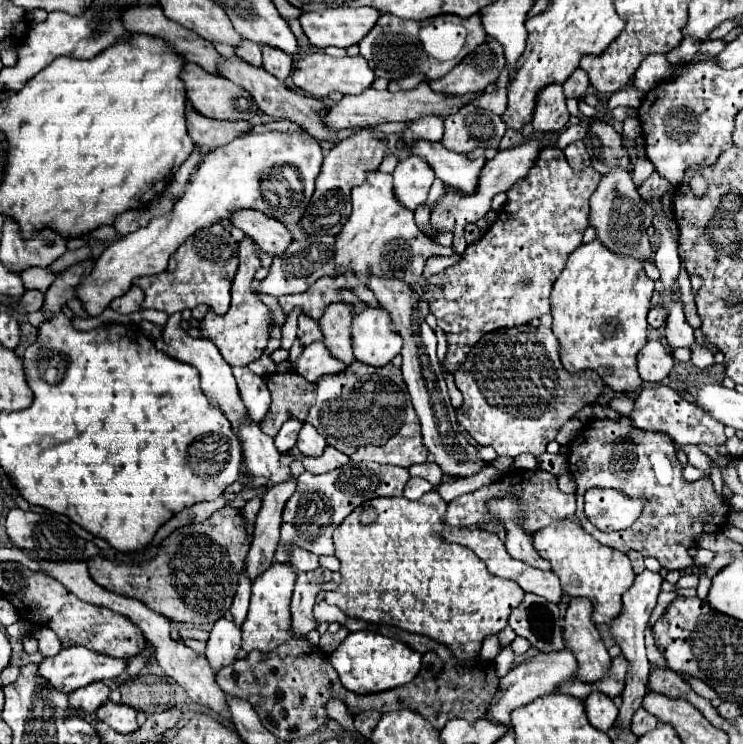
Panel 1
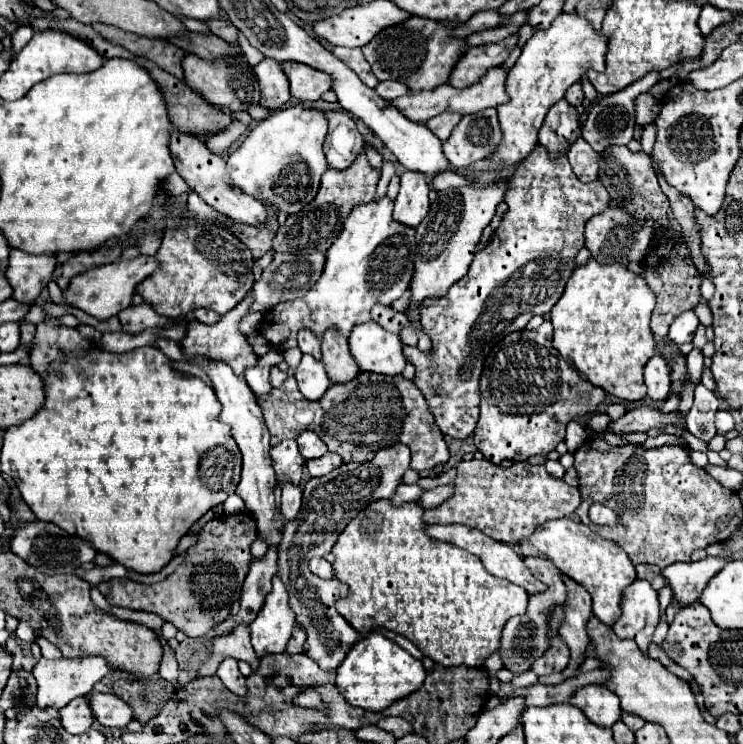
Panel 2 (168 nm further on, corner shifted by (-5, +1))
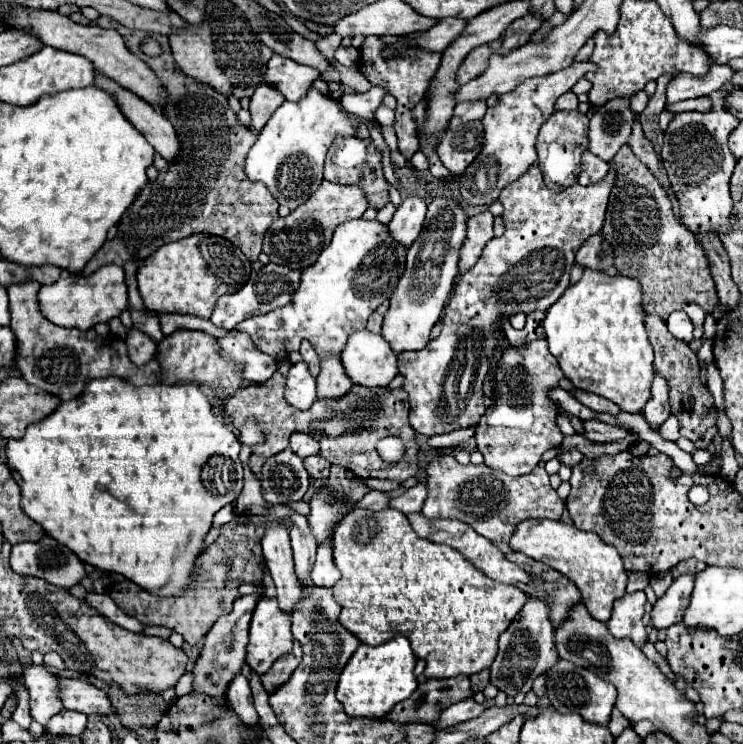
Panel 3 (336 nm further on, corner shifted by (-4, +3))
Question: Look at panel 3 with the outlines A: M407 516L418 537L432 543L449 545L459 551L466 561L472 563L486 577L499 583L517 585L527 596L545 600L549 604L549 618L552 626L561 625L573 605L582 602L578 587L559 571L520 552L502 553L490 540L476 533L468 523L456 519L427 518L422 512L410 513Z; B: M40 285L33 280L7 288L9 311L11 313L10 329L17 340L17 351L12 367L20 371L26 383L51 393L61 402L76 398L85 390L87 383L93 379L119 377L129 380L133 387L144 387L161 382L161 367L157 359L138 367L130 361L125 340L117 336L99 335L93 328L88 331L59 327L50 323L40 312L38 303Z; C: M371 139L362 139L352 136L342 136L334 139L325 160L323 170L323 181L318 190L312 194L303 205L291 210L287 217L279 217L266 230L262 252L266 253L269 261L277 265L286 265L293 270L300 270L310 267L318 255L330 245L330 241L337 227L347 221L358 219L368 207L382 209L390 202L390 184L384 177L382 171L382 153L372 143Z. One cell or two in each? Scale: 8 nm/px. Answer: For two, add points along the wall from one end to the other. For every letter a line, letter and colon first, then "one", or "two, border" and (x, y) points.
A: two, border (505, 554), (510, 561), (517, 564), (532, 577), (528, 582), (519, 586)
B: one
C: two, border (323, 180), (350, 185), (356, 183), (361, 188), (368, 206)

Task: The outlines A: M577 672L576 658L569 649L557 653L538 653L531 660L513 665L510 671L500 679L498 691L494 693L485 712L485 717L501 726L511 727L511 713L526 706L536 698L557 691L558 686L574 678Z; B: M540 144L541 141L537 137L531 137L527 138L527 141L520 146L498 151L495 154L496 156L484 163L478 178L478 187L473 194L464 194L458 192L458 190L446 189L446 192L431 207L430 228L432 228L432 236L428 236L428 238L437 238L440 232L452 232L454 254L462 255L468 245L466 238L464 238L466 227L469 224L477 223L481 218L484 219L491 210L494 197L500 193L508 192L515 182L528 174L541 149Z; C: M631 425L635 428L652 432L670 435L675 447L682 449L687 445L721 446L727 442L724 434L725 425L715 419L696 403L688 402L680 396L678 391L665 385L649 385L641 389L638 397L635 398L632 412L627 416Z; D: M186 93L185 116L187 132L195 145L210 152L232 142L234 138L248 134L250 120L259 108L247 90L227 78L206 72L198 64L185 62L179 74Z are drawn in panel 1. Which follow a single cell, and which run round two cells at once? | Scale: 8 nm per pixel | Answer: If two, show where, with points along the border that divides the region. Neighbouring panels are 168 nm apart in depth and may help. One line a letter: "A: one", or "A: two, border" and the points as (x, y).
A: one
B: one
C: one
D: two, border (186, 99), (196, 110), (208, 117), (231, 120), (244, 119), (246, 121)

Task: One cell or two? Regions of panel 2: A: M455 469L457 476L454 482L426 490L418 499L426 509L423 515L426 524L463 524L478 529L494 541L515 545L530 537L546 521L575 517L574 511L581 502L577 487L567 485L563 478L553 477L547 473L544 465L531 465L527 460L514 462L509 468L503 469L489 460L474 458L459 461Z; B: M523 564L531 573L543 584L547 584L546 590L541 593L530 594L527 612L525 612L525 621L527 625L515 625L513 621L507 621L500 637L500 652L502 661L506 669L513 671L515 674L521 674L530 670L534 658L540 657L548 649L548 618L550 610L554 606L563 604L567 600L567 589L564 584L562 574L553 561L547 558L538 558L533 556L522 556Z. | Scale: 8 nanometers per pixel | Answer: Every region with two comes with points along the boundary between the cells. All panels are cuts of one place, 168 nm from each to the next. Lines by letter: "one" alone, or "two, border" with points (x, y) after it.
A: two, border (454, 482), (454, 492), (441, 504), (426, 510)
B: one

